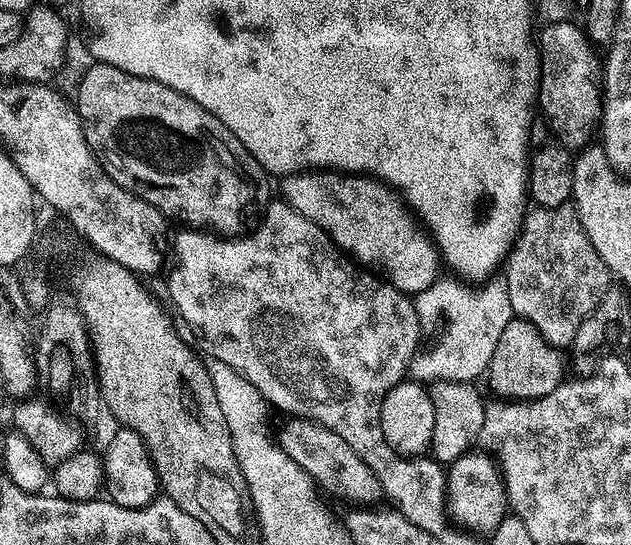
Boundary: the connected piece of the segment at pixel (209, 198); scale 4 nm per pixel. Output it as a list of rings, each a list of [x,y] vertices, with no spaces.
[[[92,62],[90,66],[91,68],[79,79],[79,92],[76,93],[75,99],[73,98],[73,103],[79,112],[79,119],[83,123],[83,132],[87,143],[95,152],[99,162],[103,164],[107,176],[113,181],[117,181],[117,185],[121,185],[127,191],[131,191],[134,195],[140,195],[145,201],[149,201],[149,205],[156,207],[168,220],[174,221],[176,219],[177,222],[183,223],[179,225],[186,225],[191,229],[202,229],[220,237],[238,237],[246,235],[258,224],[264,211],[267,210],[268,203],[273,199],[273,191],[271,195],[270,189],[267,188],[269,176],[263,170],[262,165],[249,153],[249,149],[245,149],[245,145],[241,145],[241,141],[237,141],[237,137],[233,137],[233,133],[228,127],[221,125],[221,121],[217,121],[217,117],[213,117],[213,113],[201,109],[201,105],[197,105],[197,101],[193,101],[157,81],[130,75],[108,63]]]

